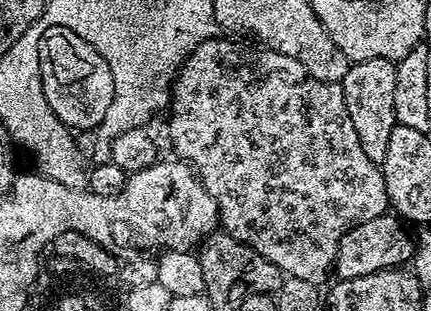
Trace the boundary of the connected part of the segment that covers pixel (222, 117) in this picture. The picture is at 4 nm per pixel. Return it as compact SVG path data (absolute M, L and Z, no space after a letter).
M215 38L206 40L200 46L196 46L182 61L181 68L178 69L178 75L174 77L170 99L168 101L168 113L170 112L170 144L174 147L174 152L179 161L183 164L190 165L194 169L195 176L202 184L206 193L214 199L218 207L218 222L221 231L227 232L232 238L236 238L240 242L247 244L252 250L256 250L256 254L260 254L264 258L268 258L268 262L272 262L272 266L276 266L287 277L295 276L301 280L309 280L311 282L322 282L328 273L333 269L336 250L340 246L340 238L344 238L344 234L348 230L352 230L352 226L360 226L360 222L368 222L377 216L387 215L390 203L388 202L388 194L384 190L384 178L382 177L382 169L379 165L374 164L368 158L368 154L364 154L364 150L360 147L360 138L356 138L356 130L352 126L352 118L348 114L348 106L344 98L344 90L341 84L333 84L328 86L326 81L326 90L330 94L330 106L322 106L322 90L324 90L324 81L317 80L314 86L314 94L316 96L308 96L308 100L304 100L304 104L298 100L294 102L284 102L284 92L286 90L276 90L274 84L286 84L284 74L280 74L280 68L296 68L296 61L292 56L282 55L279 52L273 52L270 56L270 68L268 68L268 58L264 56L252 56L246 62L254 64L252 68L248 66L248 70L236 70L242 66L238 54L228 52L234 50L234 42L229 39Z

